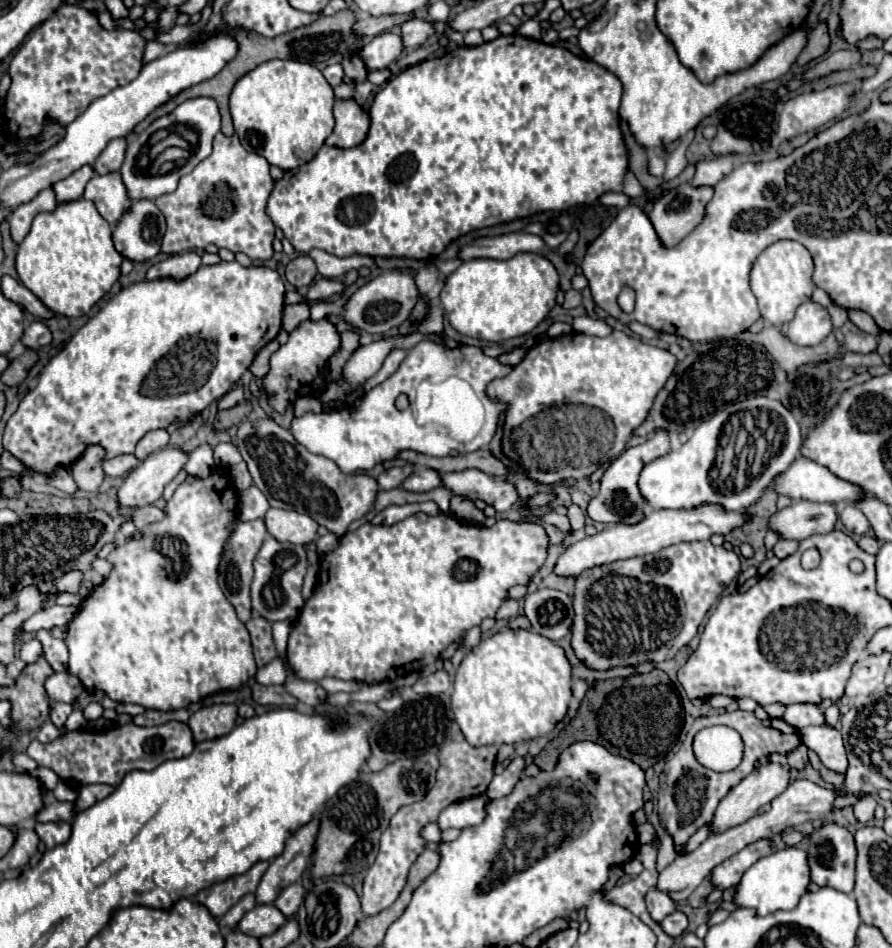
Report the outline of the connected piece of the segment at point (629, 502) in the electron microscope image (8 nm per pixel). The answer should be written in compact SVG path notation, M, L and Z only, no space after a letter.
M656 432L654 438L646 440L644 444L624 450L604 472L600 480L600 490L588 504L588 516L594 522L602 522L602 524L638 524L646 516L646 508L648 508L648 502L638 488L638 476L646 464L666 456L668 452L670 452L670 442L666 432Z

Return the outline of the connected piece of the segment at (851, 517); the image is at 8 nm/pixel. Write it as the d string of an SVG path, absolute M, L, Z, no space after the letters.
M848 504L848 506L842 510L840 520L842 520L842 524L846 526L846 530L852 532L852 534L862 536L862 534L866 534L866 532L870 530L868 518L866 518L856 506L852 506L852 504Z

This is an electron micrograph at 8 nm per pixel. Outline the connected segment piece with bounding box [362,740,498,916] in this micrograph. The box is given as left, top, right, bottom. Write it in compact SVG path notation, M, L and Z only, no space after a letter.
M466 740L462 742L448 742L438 750L440 768L436 774L436 784L432 790L416 804L402 806L390 820L388 830L380 838L380 852L376 856L376 862L370 866L366 878L364 878L364 894L362 894L362 910L366 916L376 916L378 912L386 910L394 904L398 894L402 892L406 884L406 876L414 860L424 850L424 840L420 838L420 828L428 822L436 822L442 808L466 800L472 796L480 796L486 792L492 776L494 776L494 760L496 760L496 746L480 746L474 748Z

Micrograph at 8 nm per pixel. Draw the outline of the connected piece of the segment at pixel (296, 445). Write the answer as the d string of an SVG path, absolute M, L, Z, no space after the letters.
M270 418L242 422L236 432L236 446L248 464L256 488L266 496L272 508L308 514L338 536L346 532L350 522L374 510L380 486L372 476L344 474L332 460L308 452L288 430Z

